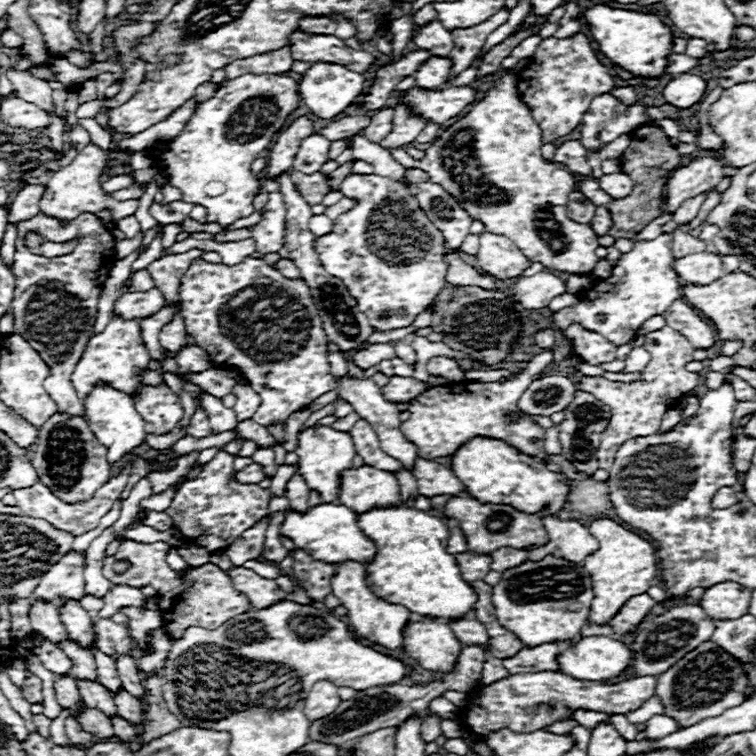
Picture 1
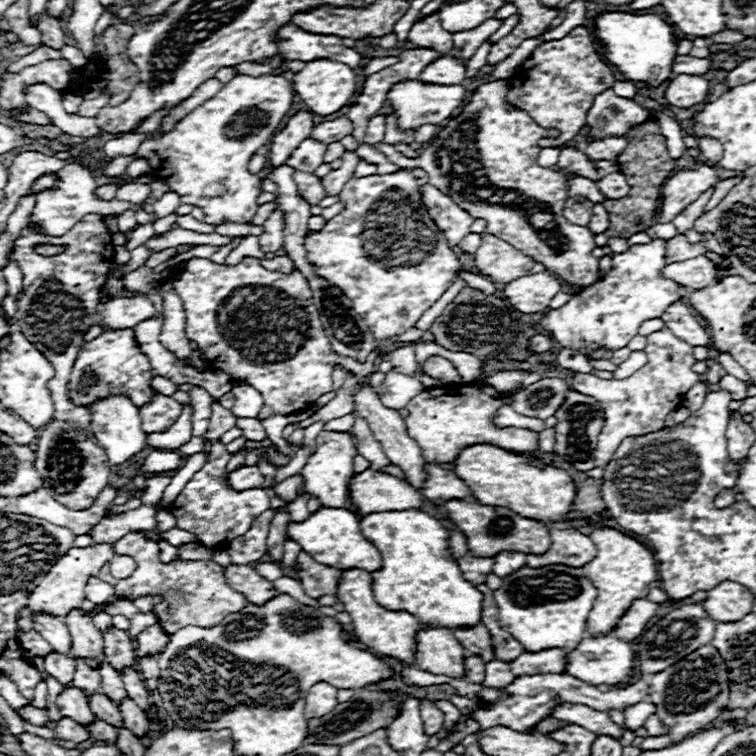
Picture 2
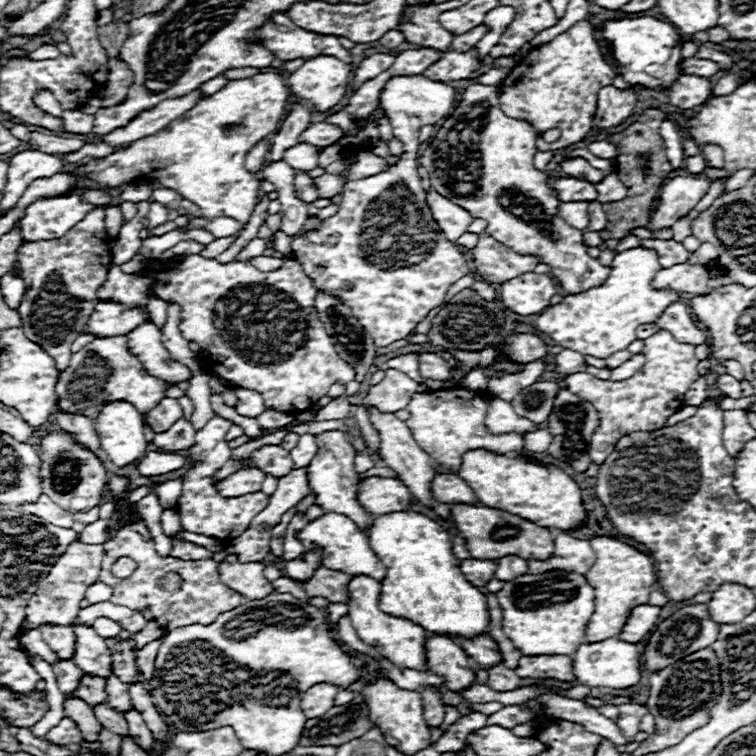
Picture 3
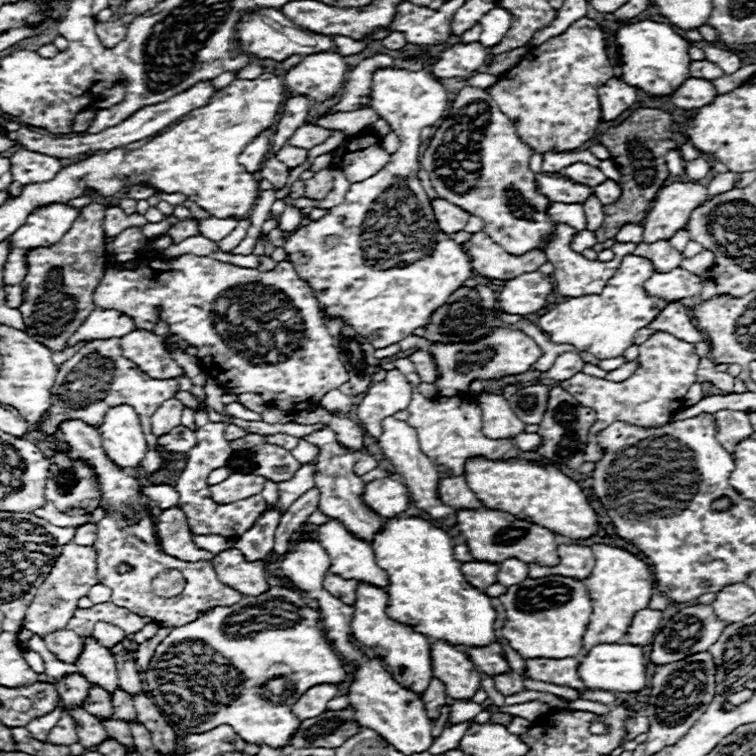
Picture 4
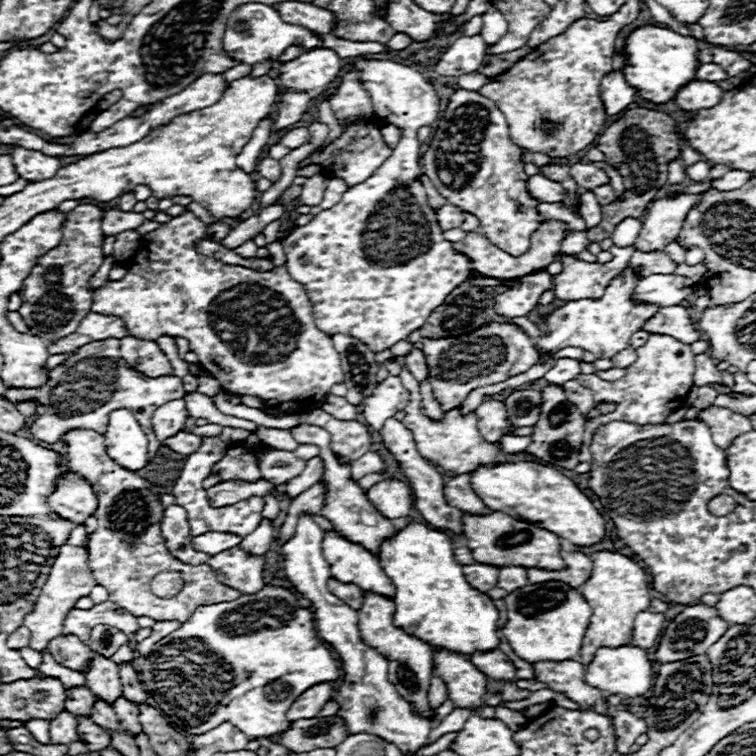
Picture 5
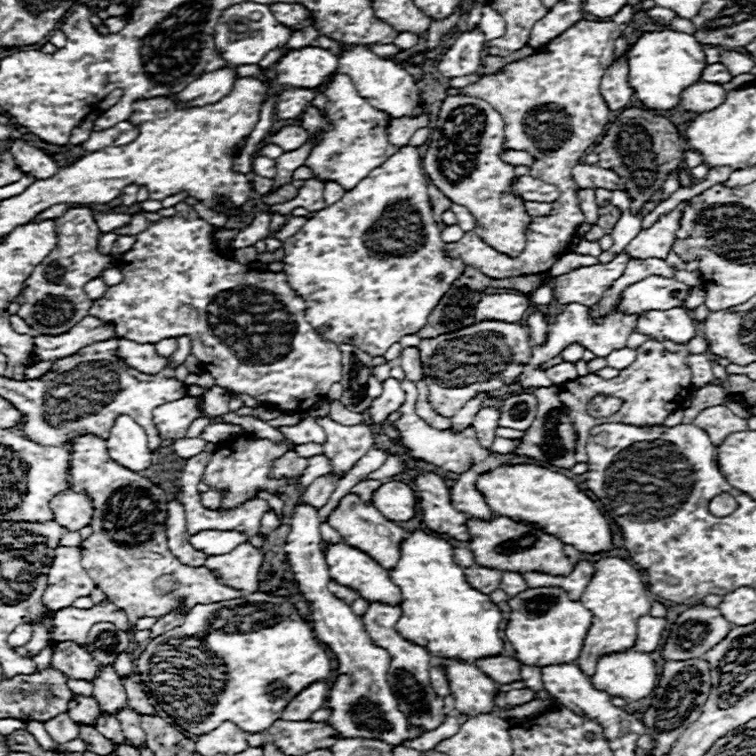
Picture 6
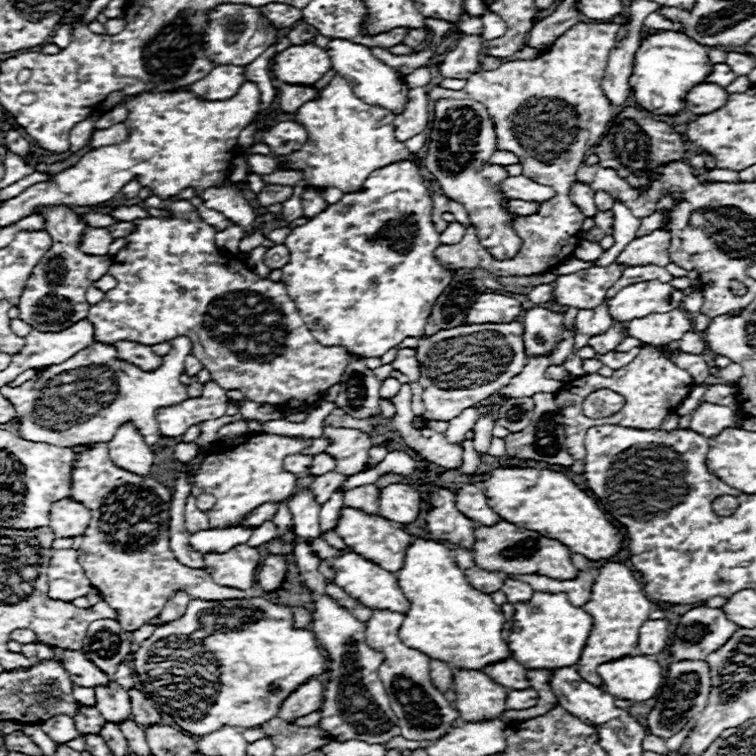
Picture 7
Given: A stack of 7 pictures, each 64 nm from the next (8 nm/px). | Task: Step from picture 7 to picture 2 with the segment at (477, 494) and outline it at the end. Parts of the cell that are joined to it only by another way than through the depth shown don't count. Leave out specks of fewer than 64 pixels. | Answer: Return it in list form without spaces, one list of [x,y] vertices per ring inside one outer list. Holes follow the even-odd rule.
[[[426,464],[426,482],[422,482],[422,494],[428,500],[466,500],[472,498],[470,488],[450,470],[438,464]]]

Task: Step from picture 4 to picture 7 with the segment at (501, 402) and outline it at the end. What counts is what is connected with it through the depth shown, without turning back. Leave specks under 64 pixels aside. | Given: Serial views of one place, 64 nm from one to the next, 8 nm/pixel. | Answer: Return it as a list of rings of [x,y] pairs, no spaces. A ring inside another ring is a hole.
[[[490,414],[478,416],[478,420],[474,424],[474,448],[476,448],[476,452],[486,454],[486,450],[490,448],[490,440],[492,440],[492,428],[494,428],[494,418]]]

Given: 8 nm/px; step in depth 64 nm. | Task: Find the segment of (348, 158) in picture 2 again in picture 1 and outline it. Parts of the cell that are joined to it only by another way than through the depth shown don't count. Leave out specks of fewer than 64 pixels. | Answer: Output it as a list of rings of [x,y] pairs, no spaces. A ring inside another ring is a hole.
[[[346,162],[346,164],[342,164],[338,170],[334,170],[334,172],[328,176],[332,190],[338,190],[340,184],[342,184],[342,180],[344,180],[346,174],[350,174],[350,172],[352,172],[352,170],[350,170],[350,162]]]

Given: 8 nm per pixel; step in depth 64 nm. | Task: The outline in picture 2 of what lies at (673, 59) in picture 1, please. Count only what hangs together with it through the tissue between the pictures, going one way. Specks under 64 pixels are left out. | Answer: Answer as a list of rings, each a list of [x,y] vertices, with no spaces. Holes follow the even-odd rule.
[[[676,56],[672,74],[704,74],[710,68],[710,60],[706,58],[692,58],[692,56]]]

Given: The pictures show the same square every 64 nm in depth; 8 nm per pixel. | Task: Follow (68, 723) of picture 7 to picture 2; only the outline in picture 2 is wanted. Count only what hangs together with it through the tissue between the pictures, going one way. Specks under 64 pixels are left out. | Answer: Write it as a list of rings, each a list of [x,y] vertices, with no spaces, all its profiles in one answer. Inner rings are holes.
[[[62,718],[56,730],[48,730],[48,728],[38,728],[34,724],[26,724],[26,732],[38,734],[42,738],[62,738],[62,740],[72,740],[76,744],[88,740],[88,732],[84,730],[82,724],[70,720],[70,718]]]

